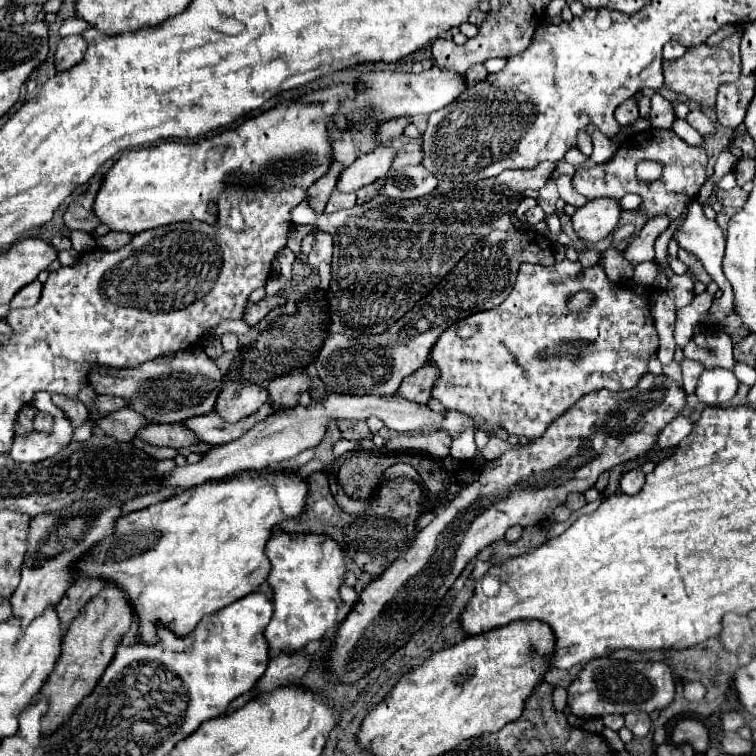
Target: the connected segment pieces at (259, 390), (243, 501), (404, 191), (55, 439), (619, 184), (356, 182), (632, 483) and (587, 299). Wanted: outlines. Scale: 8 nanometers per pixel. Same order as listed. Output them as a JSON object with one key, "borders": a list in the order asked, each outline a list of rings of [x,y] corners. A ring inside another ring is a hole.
{"borders":[[[[223,381],[215,401],[215,413],[229,423],[235,423],[255,413],[269,397],[267,385],[243,385],[237,381]]],[[[265,469],[259,473],[243,471],[223,481],[209,481],[185,489],[147,509],[123,515],[117,521],[115,535],[99,541],[77,563],[77,573],[81,577],[105,577],[127,593],[139,617],[139,637],[143,641],[155,641],[157,621],[163,621],[163,625],[167,625],[175,635],[185,637],[205,615],[217,613],[219,609],[253,593],[269,577],[271,563],[265,555],[265,543],[279,523],[305,513],[307,495],[307,479],[301,477],[297,469]]],[[[405,165],[389,171],[383,193],[393,199],[417,199],[437,187],[437,177],[423,165]]],[[[45,391],[35,393],[33,405],[39,411],[49,411],[53,415],[53,429],[49,433],[31,431],[27,435],[15,435],[15,441],[11,445],[13,459],[19,461],[39,461],[57,455],[63,447],[71,443],[73,437],[73,423],[63,413],[63,409],[55,407],[51,401],[51,395]]],[[[645,129],[635,135],[631,135],[625,143],[619,145],[615,157],[603,165],[583,167],[573,175],[573,189],[587,199],[597,197],[623,197],[627,193],[637,193],[643,197],[641,211],[647,213],[647,217],[655,215],[669,215],[671,219],[677,219],[683,209],[687,207],[689,197],[697,195],[701,185],[707,181],[707,155],[703,149],[693,149],[693,145],[687,145],[677,137],[671,129]],[[643,159],[653,159],[665,165],[661,179],[653,183],[641,183],[635,175],[635,167]]],[[[389,145],[377,147],[375,151],[357,157],[347,169],[341,171],[339,181],[337,181],[337,191],[351,193],[387,175],[387,171],[391,169],[393,157],[395,157],[395,149]]],[[[633,469],[633,471],[627,471],[623,477],[621,477],[621,483],[619,483],[619,489],[621,493],[625,495],[635,495],[641,491],[645,483],[645,475],[641,469]]],[[[577,293],[575,297],[571,297],[571,311],[575,309],[575,311],[581,311],[581,309],[587,309],[589,305],[591,305],[591,301],[593,301],[593,297],[589,295],[589,293]]]]}

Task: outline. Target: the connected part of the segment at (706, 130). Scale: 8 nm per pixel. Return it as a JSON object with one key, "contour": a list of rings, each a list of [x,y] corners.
{"contour":[[[689,111],[687,123],[689,123],[693,129],[697,129],[701,135],[713,135],[713,133],[715,133],[713,121],[711,121],[707,115],[703,115],[701,111]]]}

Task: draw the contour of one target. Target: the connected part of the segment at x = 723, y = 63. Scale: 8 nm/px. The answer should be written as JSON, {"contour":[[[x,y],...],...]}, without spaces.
{"contour":[[[735,33],[731,37],[725,37],[719,45],[709,47],[709,45],[697,45],[687,49],[687,53],[673,63],[663,63],[663,73],[665,73],[665,87],[669,87],[675,93],[683,93],[691,97],[693,101],[705,105],[705,107],[715,107],[715,95],[717,89],[723,83],[733,83],[741,77],[741,55],[739,55],[739,39],[741,35]]]}

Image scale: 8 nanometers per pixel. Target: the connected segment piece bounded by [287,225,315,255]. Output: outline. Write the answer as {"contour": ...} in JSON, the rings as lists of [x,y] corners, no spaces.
{"contour":[[[293,225],[293,227],[291,227],[291,233],[289,233],[289,239],[287,239],[287,247],[289,247],[295,255],[299,255],[299,253],[301,253],[299,247],[301,247],[303,237],[309,235],[309,233],[313,233],[313,231],[315,231],[315,229],[311,229],[311,225]]]}

